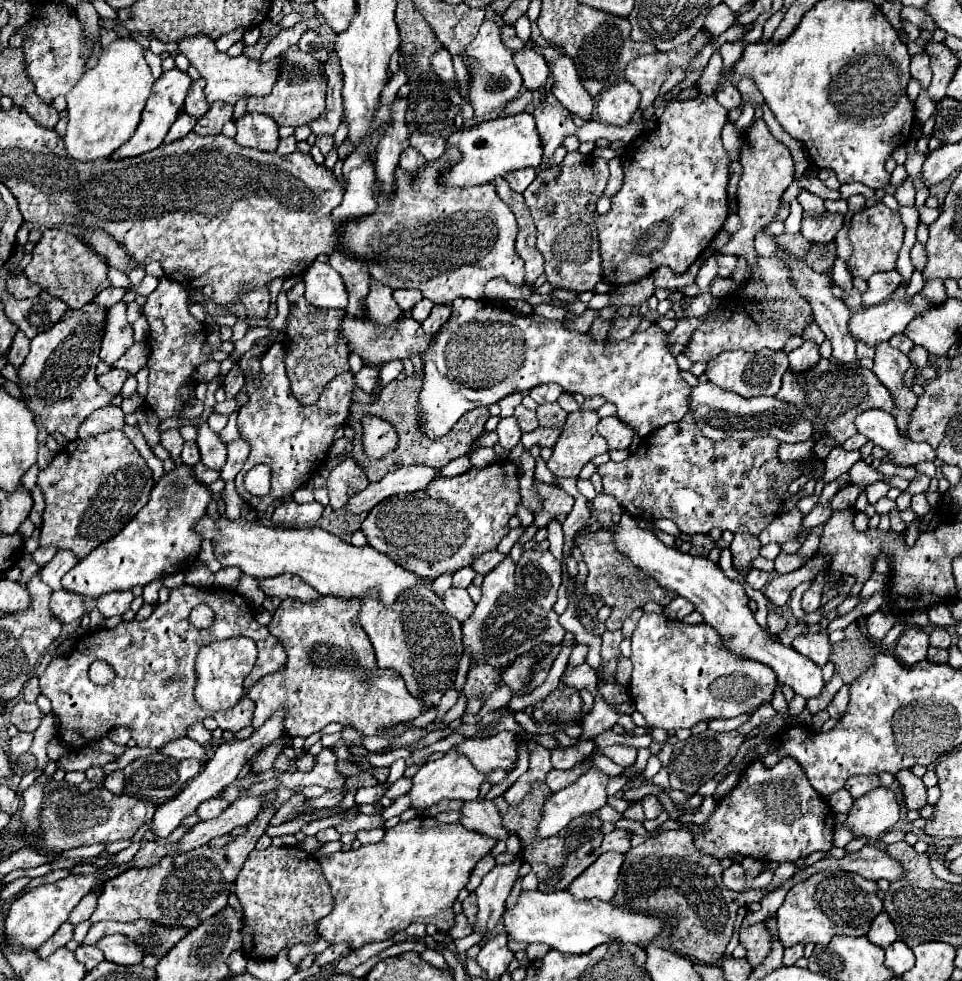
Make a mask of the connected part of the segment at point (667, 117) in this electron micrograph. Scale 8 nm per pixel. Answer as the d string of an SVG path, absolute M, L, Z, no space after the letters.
M698 95L696 99L670 101L664 115L658 119L656 129L640 133L622 151L624 185L612 197L612 207L604 215L594 215L598 229L602 273L610 285L630 285L642 277L648 277L658 267L666 265L674 273L684 273L700 253L712 243L728 217L728 167L730 157L722 147L720 131L728 121L728 111L712 97Z

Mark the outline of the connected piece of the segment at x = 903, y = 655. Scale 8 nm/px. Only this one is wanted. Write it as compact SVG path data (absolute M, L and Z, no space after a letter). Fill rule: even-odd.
M908 627L896 641L896 649L894 649L896 657L904 665L914 665L918 661L924 661L926 651L928 651L928 633L918 627Z

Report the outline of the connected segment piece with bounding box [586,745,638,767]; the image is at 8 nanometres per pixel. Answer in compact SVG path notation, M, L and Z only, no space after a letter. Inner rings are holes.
M610 745L610 747L596 747L594 752L586 758L586 760L592 761L597 754L606 755L606 757L612 759L616 765L620 765L620 767L630 767L630 765L634 765L634 761L636 761L636 753L638 753L638 749L634 749L634 747Z

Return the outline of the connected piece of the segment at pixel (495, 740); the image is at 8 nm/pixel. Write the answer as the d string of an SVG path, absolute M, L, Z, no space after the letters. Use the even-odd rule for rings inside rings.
M500 731L490 737L476 737L476 739L466 739L462 741L456 751L464 753L472 765L480 773L490 773L496 769L510 771L516 765L518 759L518 733L516 731Z

